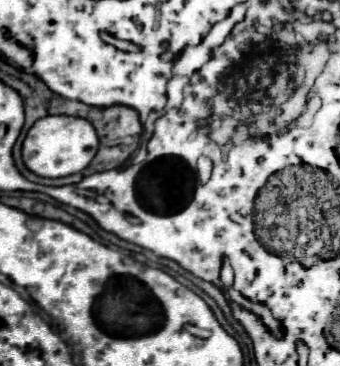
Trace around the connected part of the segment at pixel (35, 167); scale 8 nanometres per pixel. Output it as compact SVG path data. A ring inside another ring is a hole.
M48 115L44 119L38 119L30 127L22 143L22 161L32 173L54 179L84 171L88 163L94 159L96 151L98 151L98 135L86 119L68 115Z

